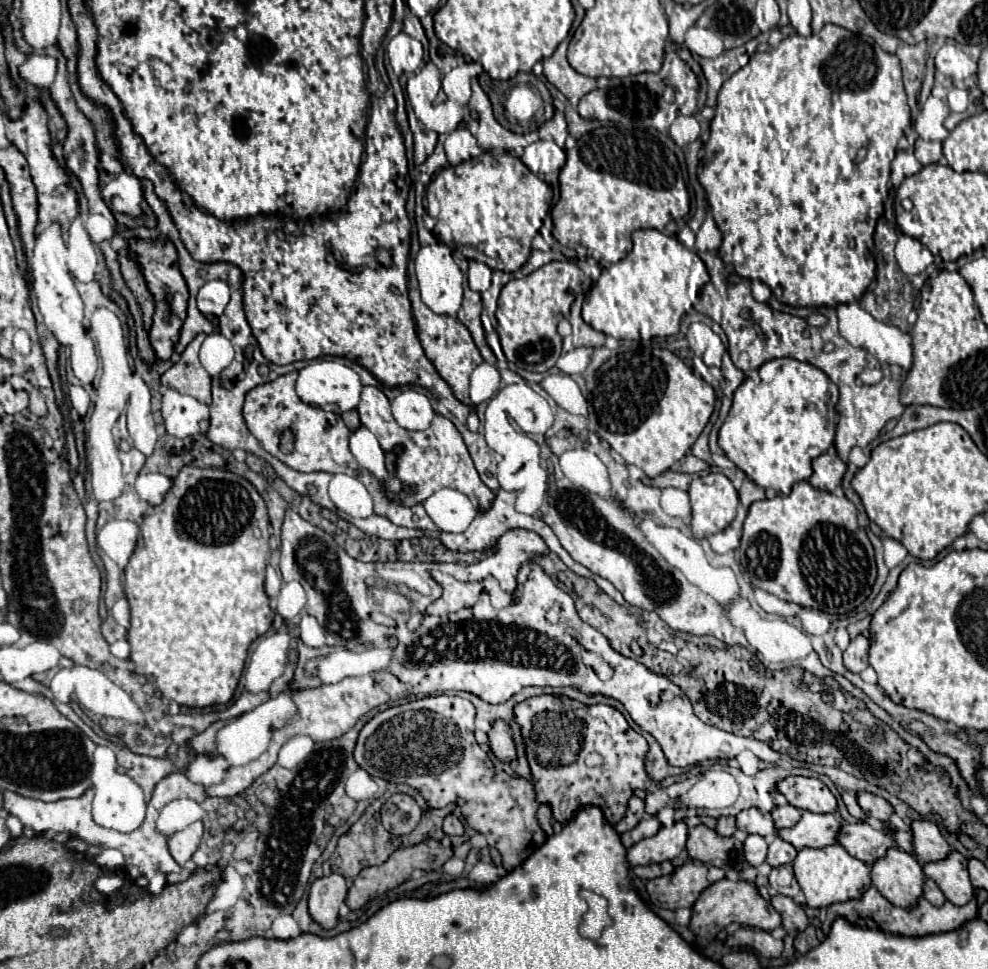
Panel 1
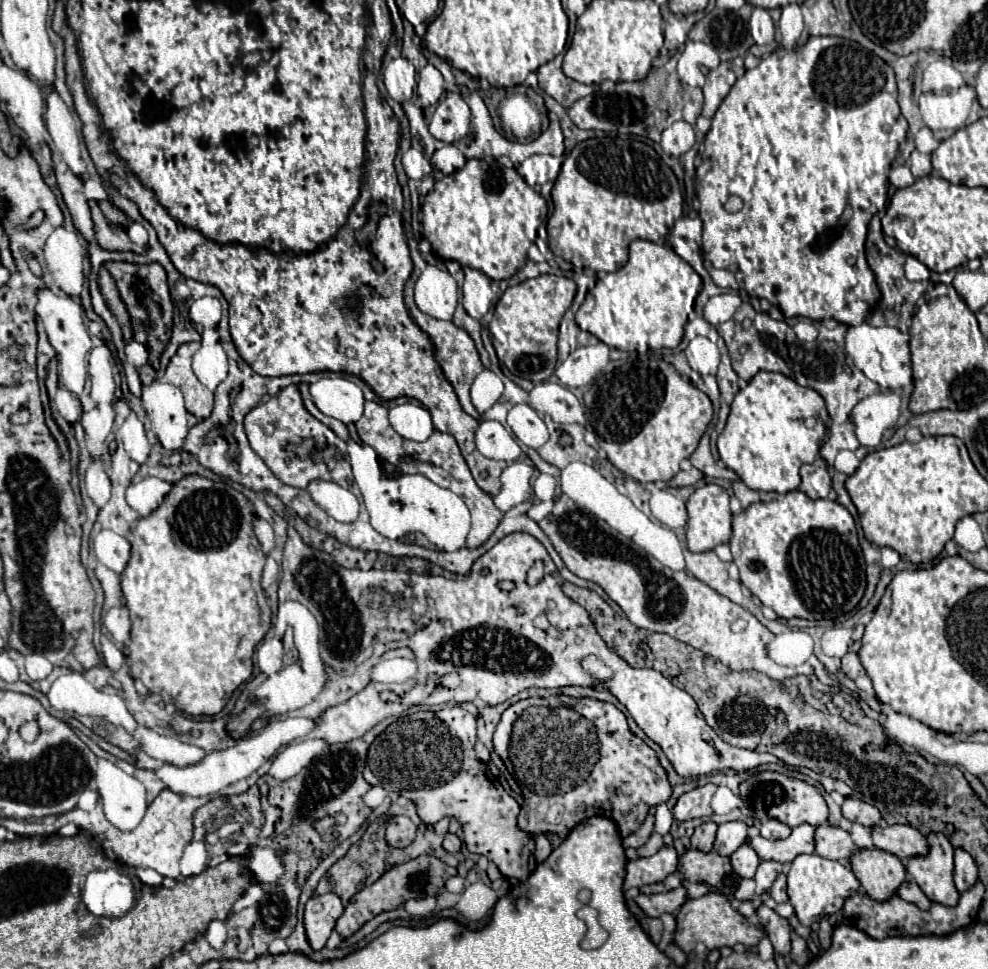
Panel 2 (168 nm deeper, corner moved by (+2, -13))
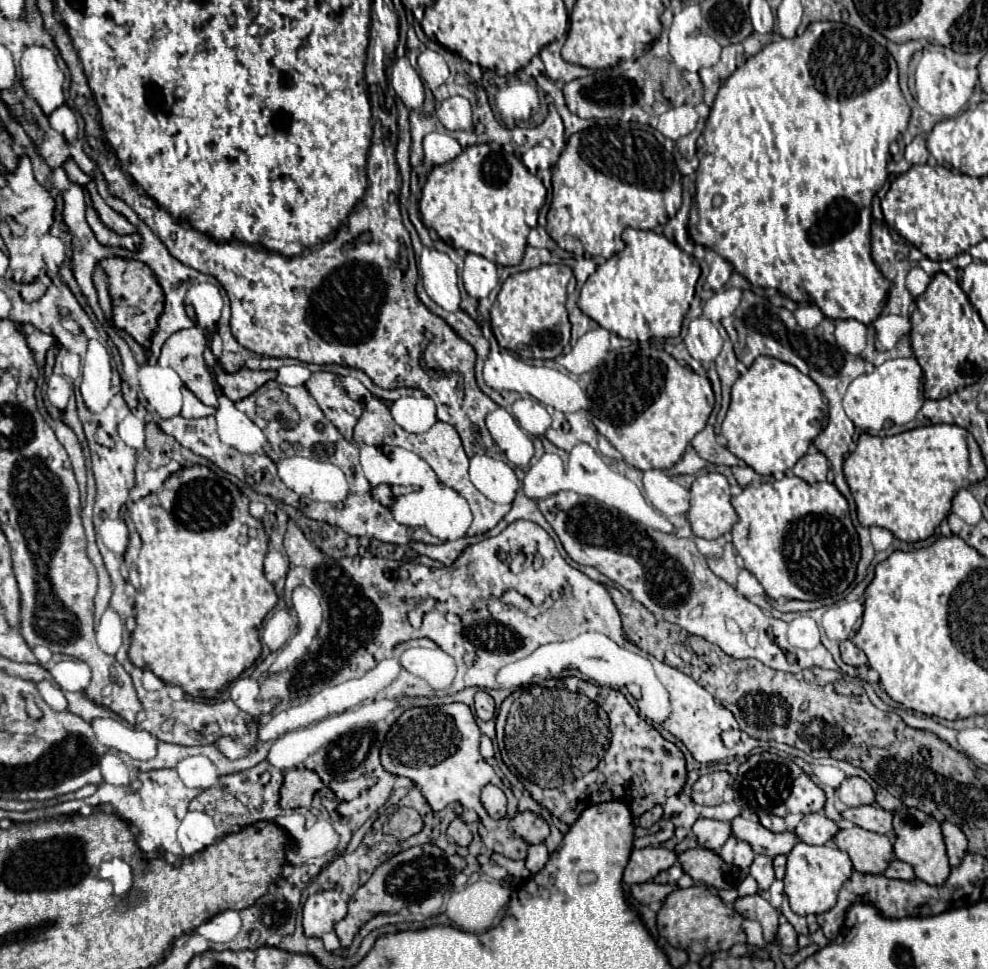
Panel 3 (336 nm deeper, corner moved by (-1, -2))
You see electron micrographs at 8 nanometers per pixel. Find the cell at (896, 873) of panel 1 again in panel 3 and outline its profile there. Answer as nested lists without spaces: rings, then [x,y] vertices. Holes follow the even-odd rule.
[[[861,827],[841,829],[833,837],[833,843],[841,851],[847,851],[855,871],[859,873],[883,873],[893,859],[893,845],[889,837],[881,833],[871,835],[871,831]]]

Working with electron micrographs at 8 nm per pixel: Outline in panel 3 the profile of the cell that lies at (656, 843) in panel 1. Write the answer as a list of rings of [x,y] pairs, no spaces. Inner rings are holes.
[[[645,847],[645,849],[635,849],[631,853],[629,865],[625,867],[623,881],[627,885],[633,883],[647,883],[651,881],[659,871],[669,869],[675,863],[675,853],[665,849],[665,847]]]

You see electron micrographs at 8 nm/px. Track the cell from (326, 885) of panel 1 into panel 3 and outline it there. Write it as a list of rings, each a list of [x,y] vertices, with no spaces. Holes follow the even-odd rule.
[[[321,891],[307,897],[303,905],[303,929],[307,937],[321,937],[333,931],[335,923],[347,915],[347,901],[339,891]]]

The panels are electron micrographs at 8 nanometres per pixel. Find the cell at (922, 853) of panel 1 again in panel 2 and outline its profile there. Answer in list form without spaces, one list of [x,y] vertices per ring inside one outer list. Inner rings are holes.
[[[894,824],[888,828],[876,826],[872,828],[872,838],[880,850],[890,852],[904,862],[914,856],[926,856],[930,850],[926,836],[912,826],[902,826],[902,824]]]

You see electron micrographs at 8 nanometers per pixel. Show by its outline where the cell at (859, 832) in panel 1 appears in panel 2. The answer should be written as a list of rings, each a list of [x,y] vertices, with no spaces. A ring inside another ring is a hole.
[[[818,826],[816,830],[816,854],[820,854],[822,858],[828,860],[850,860],[856,852],[860,852],[862,848],[858,848],[850,834],[844,832],[842,828],[834,828],[834,826]]]

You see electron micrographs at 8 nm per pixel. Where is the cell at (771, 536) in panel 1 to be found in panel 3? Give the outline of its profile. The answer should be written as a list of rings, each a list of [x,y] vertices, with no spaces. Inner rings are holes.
[[[785,475],[779,481],[743,487],[739,495],[731,497],[731,505],[739,515],[739,523],[735,523],[731,529],[733,545],[743,559],[743,567],[759,579],[771,599],[813,601],[823,597],[835,597],[853,583],[855,569],[861,557],[859,537],[851,523],[849,505],[833,483],[821,481],[809,485],[795,475]]]

